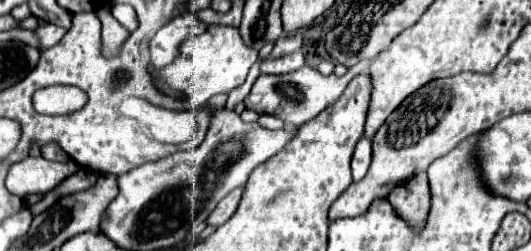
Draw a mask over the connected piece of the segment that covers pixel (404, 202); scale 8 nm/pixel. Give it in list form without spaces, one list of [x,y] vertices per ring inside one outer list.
[[[425,173],[415,175],[403,185],[397,185],[391,195],[389,203],[393,205],[395,213],[403,217],[413,229],[423,229],[427,223],[427,213],[431,209],[431,191],[429,191],[429,181]]]

